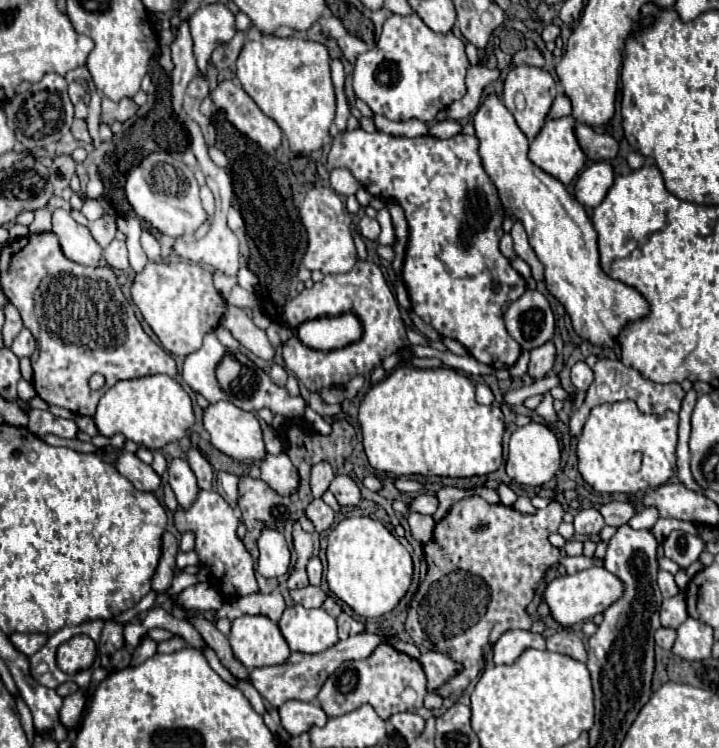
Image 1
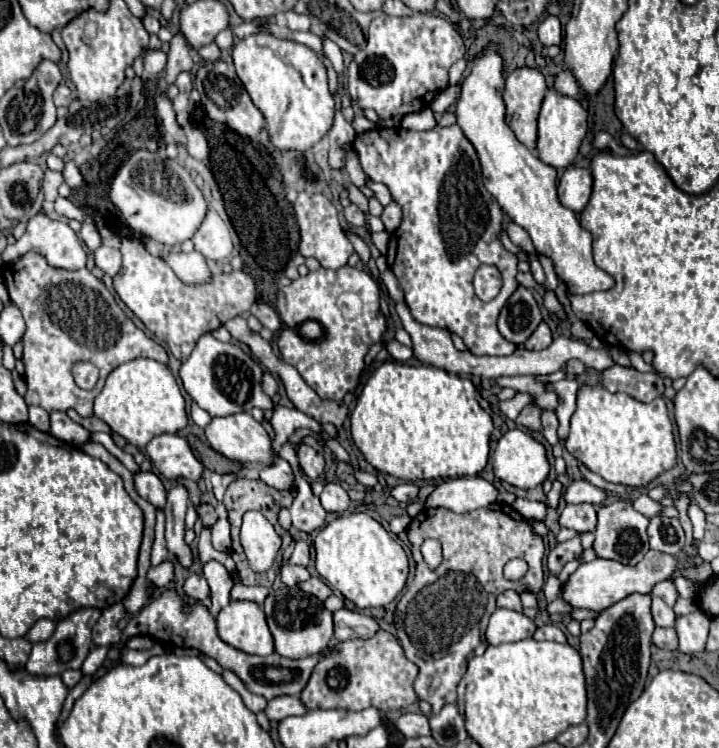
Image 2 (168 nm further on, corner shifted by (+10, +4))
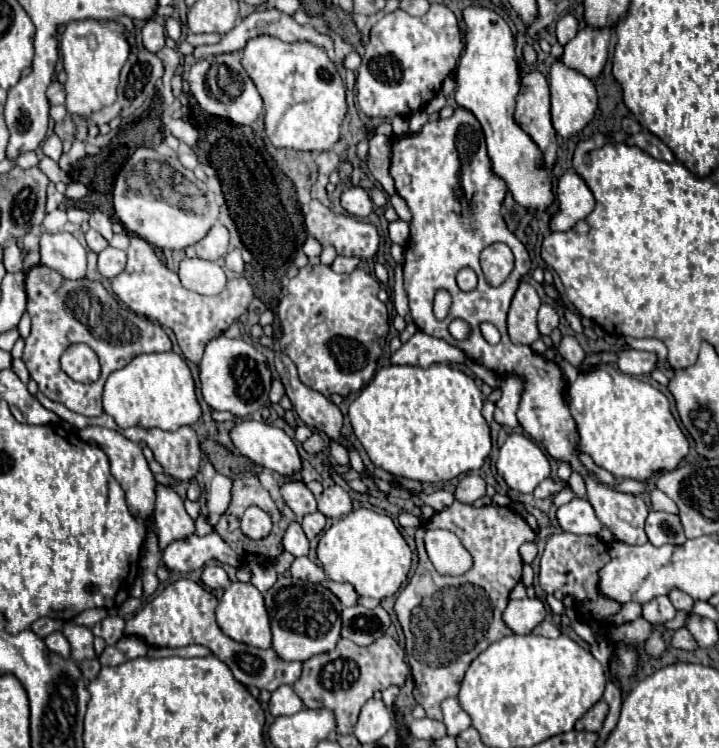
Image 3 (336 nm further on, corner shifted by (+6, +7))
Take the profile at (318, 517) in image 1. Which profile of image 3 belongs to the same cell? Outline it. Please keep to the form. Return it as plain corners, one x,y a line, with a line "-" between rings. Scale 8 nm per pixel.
316,510
312,514
306,514
302,518
302,530
306,532
308,540
312,540
314,536
318,536
324,530
324,526
326,526
326,516
320,510

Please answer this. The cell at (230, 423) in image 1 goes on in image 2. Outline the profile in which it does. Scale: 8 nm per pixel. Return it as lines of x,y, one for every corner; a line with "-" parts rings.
236,413
228,417
214,417
212,423
206,427
208,443
214,451
222,453
224,457
240,463
258,463
258,465
272,465
272,439
266,429
250,415
250,413

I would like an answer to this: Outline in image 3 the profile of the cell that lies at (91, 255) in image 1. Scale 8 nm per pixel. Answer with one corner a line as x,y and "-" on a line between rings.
70,232
40,236
40,264
58,270
68,280
86,276
86,248

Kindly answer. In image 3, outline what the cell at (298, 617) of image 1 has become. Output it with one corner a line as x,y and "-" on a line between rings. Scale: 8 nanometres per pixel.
280,576
264,594
270,626
272,648
284,660
308,660
320,652
328,652
340,640
340,600
322,584
312,584
292,576

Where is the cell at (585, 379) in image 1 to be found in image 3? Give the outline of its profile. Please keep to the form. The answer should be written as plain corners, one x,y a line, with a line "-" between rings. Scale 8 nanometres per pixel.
564,336
562,344
560,344
560,356
570,362
572,366
580,366
586,358
586,352
582,350
582,346
576,342
576,338
572,336

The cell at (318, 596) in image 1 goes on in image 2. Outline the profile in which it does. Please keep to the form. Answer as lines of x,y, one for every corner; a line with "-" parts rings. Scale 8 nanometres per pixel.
310,577
308,581
300,583
300,589
314,595
314,597
318,597
320,601
324,601
324,599
328,599
332,595
332,589
320,577

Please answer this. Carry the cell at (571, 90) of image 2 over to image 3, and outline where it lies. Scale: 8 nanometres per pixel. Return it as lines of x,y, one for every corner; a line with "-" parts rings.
584,26
576,34
576,38
564,46
562,62
568,68
594,80
606,64
608,40
610,40
610,30
592,30

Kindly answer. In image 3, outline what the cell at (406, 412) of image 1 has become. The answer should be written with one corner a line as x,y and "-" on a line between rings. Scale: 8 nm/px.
390,364
380,368
372,382
364,386
360,396
350,404
348,418
376,468
418,482
448,482
460,474
480,470
492,450
490,426
482,416
482,400
484,396
474,378
450,364
432,364
428,368

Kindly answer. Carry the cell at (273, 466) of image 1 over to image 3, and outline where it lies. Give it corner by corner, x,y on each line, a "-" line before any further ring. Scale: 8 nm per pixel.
296,478
286,480
280,486
280,494
284,502
290,506
290,510
296,514
296,518
302,518
304,514
310,514
316,510
316,500
302,480
296,480

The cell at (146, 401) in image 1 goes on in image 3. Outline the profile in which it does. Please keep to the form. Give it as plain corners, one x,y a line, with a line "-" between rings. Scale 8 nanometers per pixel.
174,352
162,354
140,354
128,366
112,372
106,380
104,394
104,412
114,416
120,428
160,428
160,430
178,430
182,426
194,424
202,410
194,394
194,380
184,358

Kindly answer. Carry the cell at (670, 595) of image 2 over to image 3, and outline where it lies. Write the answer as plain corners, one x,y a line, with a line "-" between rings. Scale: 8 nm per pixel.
674,588
674,590
668,594
668,598
670,598
670,602
672,602
672,606
674,606
676,610
692,610
694,600
692,600
688,594
684,594
682,590

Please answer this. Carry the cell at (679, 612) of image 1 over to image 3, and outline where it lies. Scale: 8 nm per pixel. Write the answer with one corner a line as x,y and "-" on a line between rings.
668,596
654,598
642,606
642,616
648,622
668,622
674,618
674,614
676,614
676,608
670,604

